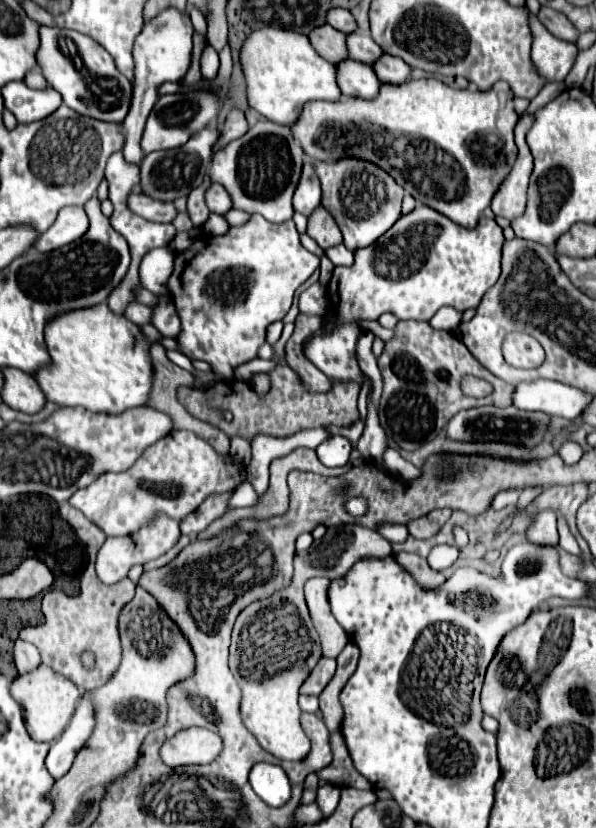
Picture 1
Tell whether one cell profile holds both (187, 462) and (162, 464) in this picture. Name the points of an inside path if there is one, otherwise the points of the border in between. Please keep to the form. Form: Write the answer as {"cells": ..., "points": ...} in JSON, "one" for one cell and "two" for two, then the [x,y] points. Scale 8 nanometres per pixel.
{"cells":"one","points":[[175,462]]}

